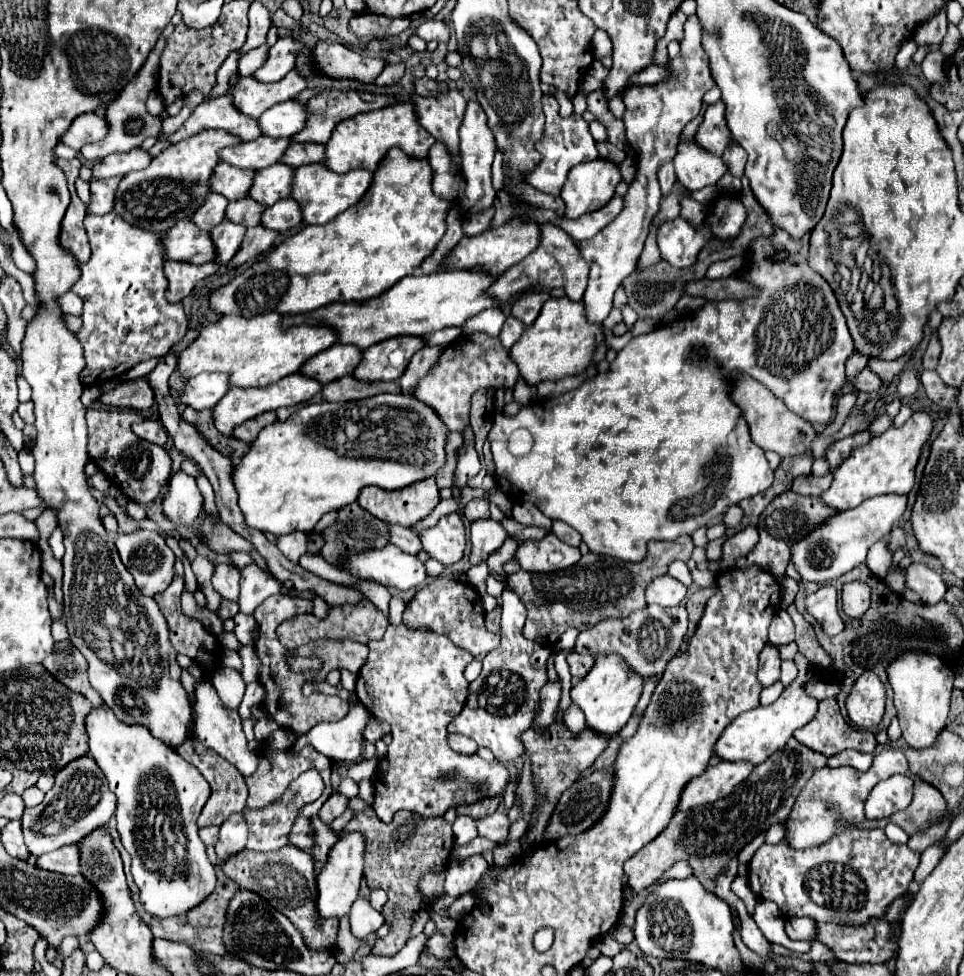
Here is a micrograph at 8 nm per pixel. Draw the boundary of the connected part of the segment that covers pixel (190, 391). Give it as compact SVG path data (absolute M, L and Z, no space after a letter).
M201 373L187 381L183 403L193 409L213 409L213 405L225 397L229 387L229 377L225 377L225 373Z

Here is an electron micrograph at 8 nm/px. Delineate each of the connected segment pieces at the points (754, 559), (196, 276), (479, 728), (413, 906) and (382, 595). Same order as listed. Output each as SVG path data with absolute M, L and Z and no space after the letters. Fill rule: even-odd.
M787 491L781 497L773 499L759 517L759 543L751 553L747 553L745 567L761 565L761 569L765 569L767 573L783 575L791 559L791 547L807 537L807 533L817 529L821 523L825 523L829 517L833 517L837 511L839 509L829 509L829 505L821 501L821 497L803 497L793 491Z
M167 261L165 263L165 277L169 281L169 287L165 291L167 301L179 303L183 297L191 293L191 289L205 277L217 273L217 263L205 263L205 265L189 265L183 261Z
M491 573L501 585L501 645L489 651L483 659L481 675L469 685L469 697L465 709L449 723L449 733L461 733L471 737L479 747L489 747L497 761L507 763L523 755L521 733L531 727L537 703L539 703L539 689L547 681L547 659L551 655L549 647L533 643L523 637L521 629L527 617L527 609L521 599L509 589L507 579L501 573Z
M371 806L365 809L365 813L357 813L355 819L351 819L347 823L347 831L359 829L365 833L367 837L367 851L365 851L365 877L371 889L381 887L387 893L387 903L383 905L383 917L385 923L389 925L389 933L387 937L383 937L375 947L373 953L375 955L395 955L409 939L411 927L415 925L415 915L421 909L421 891L417 889L417 885L421 883L421 877L425 877L425 873L443 873L445 871L445 863L449 861L453 847L455 847L455 835L451 829L451 823L445 821L443 817L419 817L414 813L406 810L397 812L393 817L393 823L385 825L375 813ZM415 818L417 825L417 833L403 845L393 843L393 833L395 827L407 819Z
M361 583L361 585L357 585L363 593L365 593L365 597L373 603L373 605L377 605L383 613L385 613L385 617L389 619L389 609L387 609L387 603L389 603L389 599L391 599L391 593L387 591L387 587L383 587L383 585L377 585L377 583Z

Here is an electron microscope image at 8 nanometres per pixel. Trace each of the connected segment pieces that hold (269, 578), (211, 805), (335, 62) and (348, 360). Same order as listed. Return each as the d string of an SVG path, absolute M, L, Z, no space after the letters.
M247 565L241 569L241 595L239 595L239 611L253 613L267 597L281 591L281 581L277 581L269 571L259 565Z
M193 735L189 737L189 745L181 745L181 747L177 749L177 753L179 753L185 761L193 763L193 765L201 771L201 775L207 779L207 783L211 785L211 797L209 797L209 801L205 803L205 807L203 807L199 819L197 819L197 825L199 825L201 829L203 829L203 827L211 827L211 825L223 825L229 815L239 813L239 811L245 807L245 799L247 799L245 779L241 777L241 773L239 773L237 769L233 769L233 765L229 765L225 759L217 757L217 753L213 753L213 751L201 747L199 741L197 741Z
M321 41L317 45L315 63L319 71L323 71L329 77L345 77L345 79L359 79L363 83L375 81L375 77L383 71L385 63L379 59L363 57L361 53L355 53L341 43L329 43Z
M331 345L327 351L311 357L307 365L301 367L301 373L307 377L313 377L321 383L337 381L337 377L345 377L353 373L351 365L359 365L361 361L361 349L355 345Z

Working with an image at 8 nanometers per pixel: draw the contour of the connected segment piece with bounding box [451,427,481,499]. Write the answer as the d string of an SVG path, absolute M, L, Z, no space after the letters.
M471 427L465 429L463 433L465 437L465 449L463 453L459 455L459 463L457 463L457 469L455 469L455 481L453 481L453 487L451 487L451 493L455 499L459 499L461 495L461 489L467 487L467 481L471 477L475 477L481 469L481 463L479 463L479 457L475 453L475 445L473 445L473 433L471 433Z

